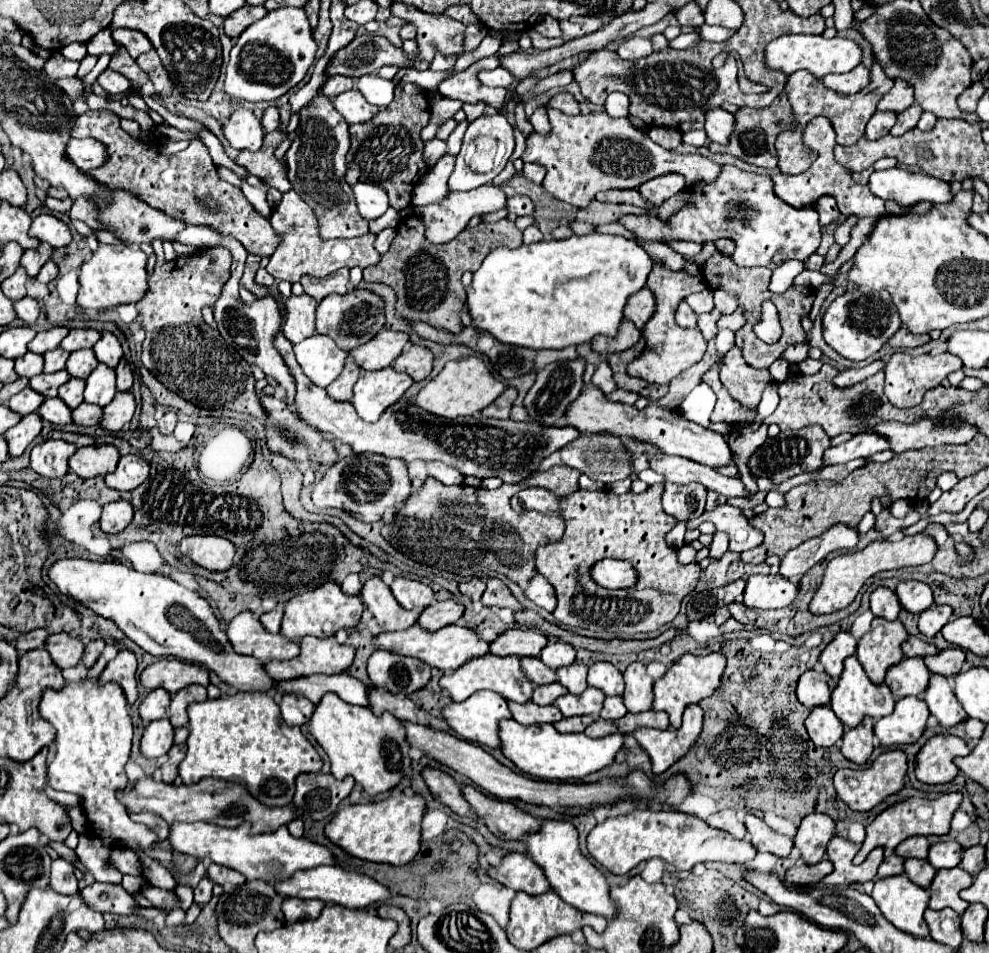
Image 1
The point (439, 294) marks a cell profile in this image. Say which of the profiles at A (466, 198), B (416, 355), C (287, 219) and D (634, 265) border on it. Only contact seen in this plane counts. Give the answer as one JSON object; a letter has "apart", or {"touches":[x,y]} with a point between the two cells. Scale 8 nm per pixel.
{"A":{"touches":[428,238]},"B":"apart","C":{"touches":[374,264]},"D":{"touches":[492,250]}}

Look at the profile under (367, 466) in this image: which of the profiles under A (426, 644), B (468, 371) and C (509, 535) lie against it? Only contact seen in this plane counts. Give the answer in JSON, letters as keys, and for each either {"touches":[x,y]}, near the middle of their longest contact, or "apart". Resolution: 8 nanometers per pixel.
{"A":"apart","B":"apart","C":{"touches":[404,500]}}

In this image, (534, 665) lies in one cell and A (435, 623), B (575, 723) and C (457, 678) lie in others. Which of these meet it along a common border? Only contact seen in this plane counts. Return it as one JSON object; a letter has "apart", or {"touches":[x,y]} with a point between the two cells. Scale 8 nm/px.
{"A":"apart","B":"apart","C":{"touches":[524,673]}}

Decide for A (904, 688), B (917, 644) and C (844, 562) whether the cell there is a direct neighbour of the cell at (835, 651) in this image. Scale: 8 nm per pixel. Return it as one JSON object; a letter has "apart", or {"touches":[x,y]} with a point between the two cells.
{"A":"apart","B":"apart","C":"apart"}

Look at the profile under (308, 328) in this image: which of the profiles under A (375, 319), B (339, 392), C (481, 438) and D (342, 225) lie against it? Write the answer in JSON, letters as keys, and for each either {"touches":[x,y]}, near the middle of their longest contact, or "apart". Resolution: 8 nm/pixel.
{"A":{"touches":[314,318]},"B":"apart","C":{"touches":[286,338]},"D":"apart"}

